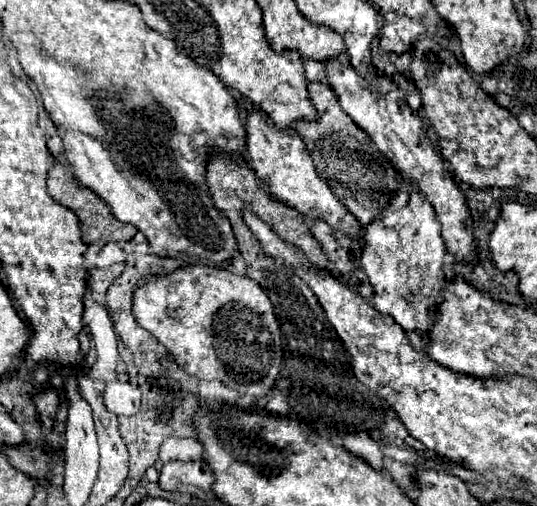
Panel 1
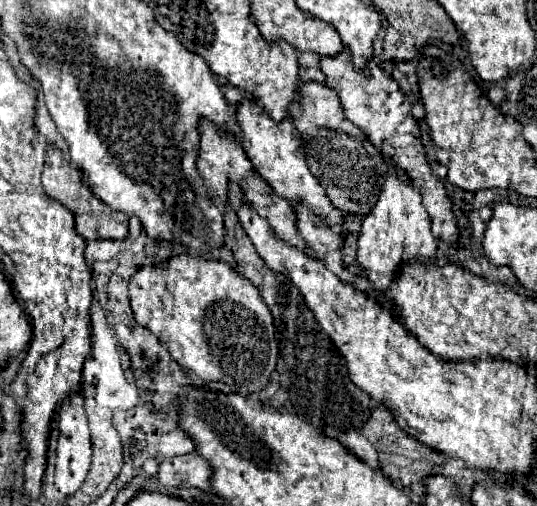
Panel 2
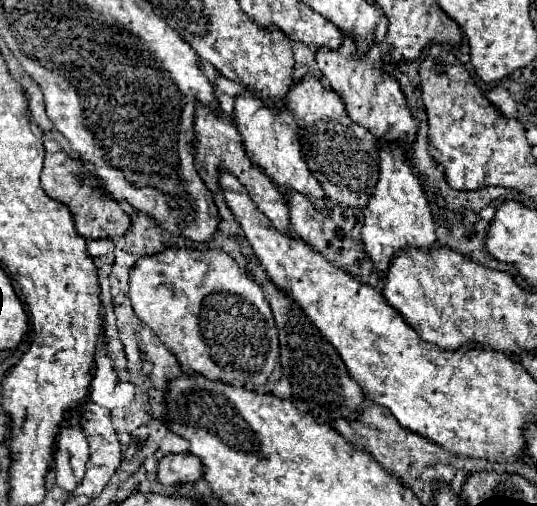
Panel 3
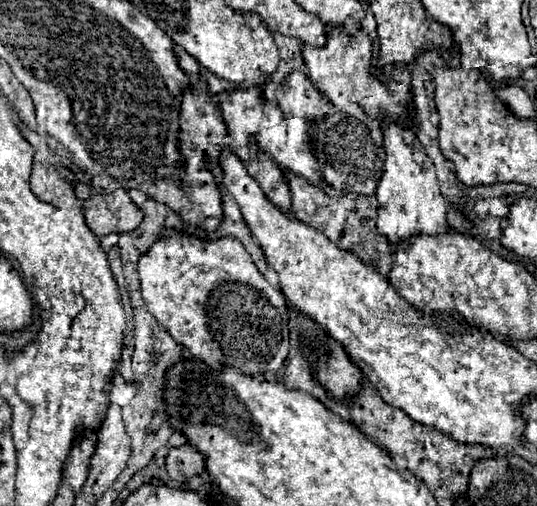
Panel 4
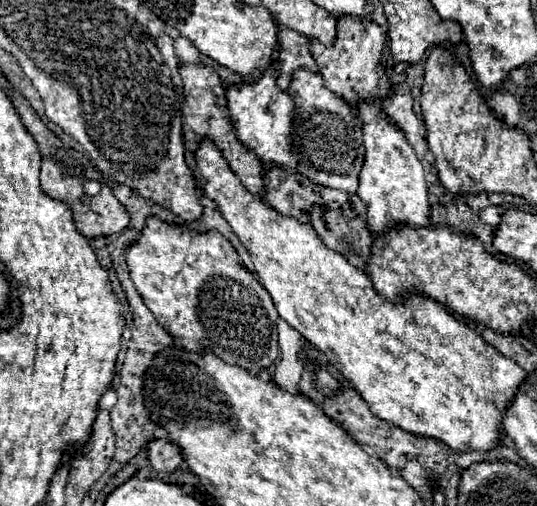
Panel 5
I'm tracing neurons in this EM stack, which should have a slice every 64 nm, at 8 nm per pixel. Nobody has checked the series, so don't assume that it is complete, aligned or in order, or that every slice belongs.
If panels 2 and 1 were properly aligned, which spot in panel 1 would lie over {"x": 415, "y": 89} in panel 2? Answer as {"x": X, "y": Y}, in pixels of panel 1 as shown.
{"x": 413, "y": 83}

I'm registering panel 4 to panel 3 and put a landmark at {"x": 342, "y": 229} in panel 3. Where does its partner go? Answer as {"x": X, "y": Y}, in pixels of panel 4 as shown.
{"x": 353, "y": 226}

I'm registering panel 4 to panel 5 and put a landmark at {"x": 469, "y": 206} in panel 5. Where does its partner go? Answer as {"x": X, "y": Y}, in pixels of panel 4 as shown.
{"x": 482, "y": 198}

